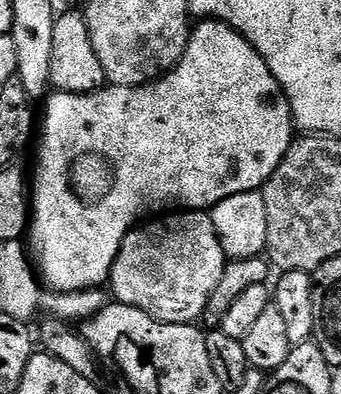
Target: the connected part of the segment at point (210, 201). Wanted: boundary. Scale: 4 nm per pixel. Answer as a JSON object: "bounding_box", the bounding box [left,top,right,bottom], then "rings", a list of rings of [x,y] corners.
{"bounding_box":[30,20,294,294],"rings":[[[204,20],[199,25],[197,30],[195,27],[188,35],[188,47],[182,60],[159,82],[150,82],[147,86],[109,85],[103,90],[95,90],[93,94],[52,92],[47,95],[43,103],[44,118],[42,114],[42,121],[38,126],[40,147],[36,150],[36,186],[34,182],[30,190],[30,254],[39,277],[49,291],[76,294],[80,290],[103,287],[112,277],[112,265],[129,230],[134,230],[138,224],[165,212],[208,212],[230,196],[260,190],[270,180],[278,164],[282,164],[294,141],[292,109],[288,97],[284,95],[284,89],[270,72],[266,60],[262,60],[262,56],[237,30],[230,28],[225,22],[215,20]]]}

